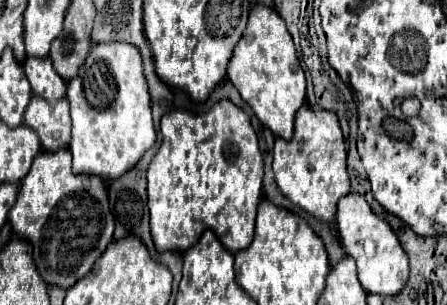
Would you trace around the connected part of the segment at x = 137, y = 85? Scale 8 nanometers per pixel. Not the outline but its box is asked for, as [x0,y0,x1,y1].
[68,44,156,180]

